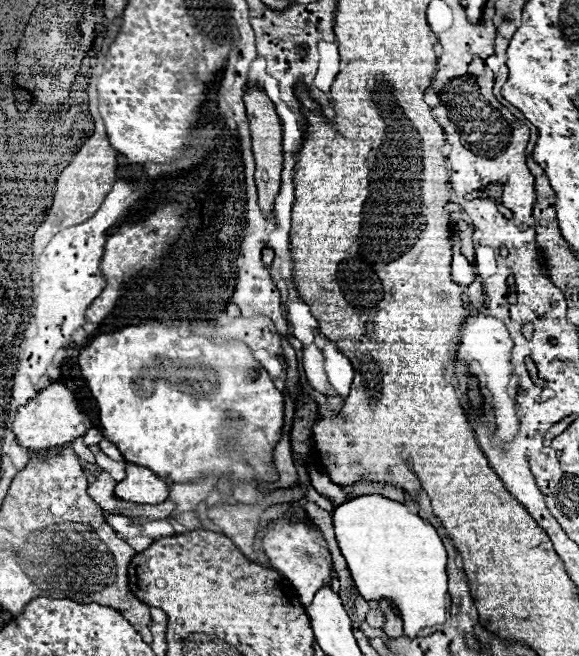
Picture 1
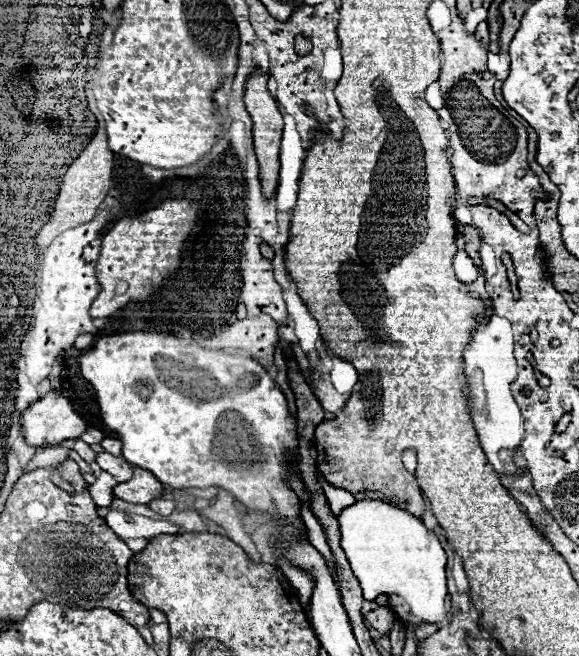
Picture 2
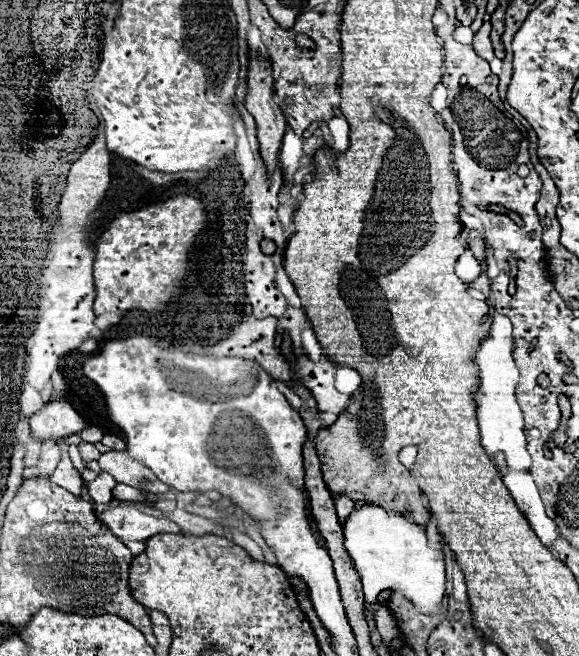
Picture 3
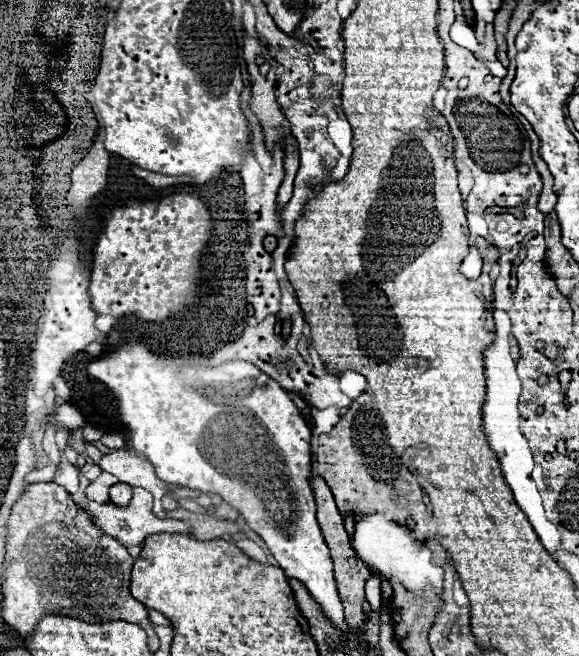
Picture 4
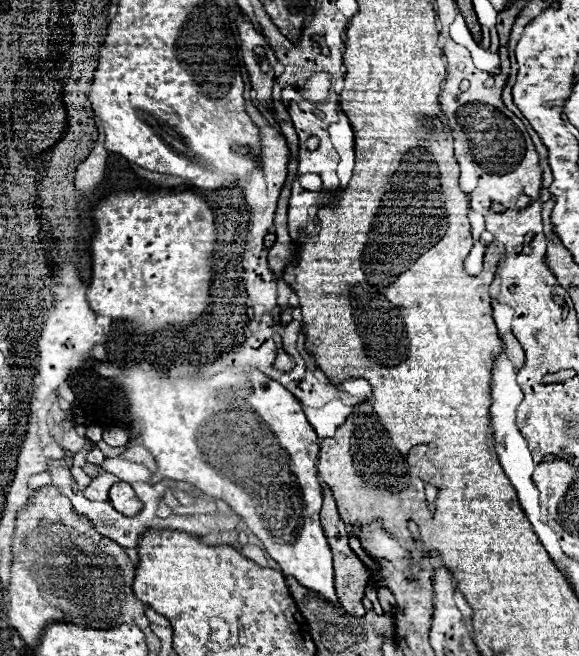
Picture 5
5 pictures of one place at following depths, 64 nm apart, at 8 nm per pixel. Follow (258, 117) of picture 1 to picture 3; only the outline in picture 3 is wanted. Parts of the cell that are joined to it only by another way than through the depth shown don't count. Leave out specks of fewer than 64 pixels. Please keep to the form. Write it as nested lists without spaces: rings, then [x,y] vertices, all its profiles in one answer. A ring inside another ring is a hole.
[[[260,56],[250,58],[250,72],[248,72],[248,94],[246,94],[246,108],[254,116],[256,126],[258,126],[258,146],[260,146],[260,156],[264,160],[264,166],[268,174],[272,174],[278,166],[278,152],[282,146],[282,136],[286,128],[286,118],[280,110],[280,106],[274,102],[274,92],[272,92],[272,64],[266,60],[260,60]]]

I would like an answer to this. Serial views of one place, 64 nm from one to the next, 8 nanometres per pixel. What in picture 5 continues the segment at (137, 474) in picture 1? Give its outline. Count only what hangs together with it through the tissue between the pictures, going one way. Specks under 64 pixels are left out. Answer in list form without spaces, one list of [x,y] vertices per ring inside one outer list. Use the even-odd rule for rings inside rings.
[[[118,482],[110,488],[110,504],[122,514],[136,514],[140,510],[140,502],[134,496],[134,490],[126,482]]]

